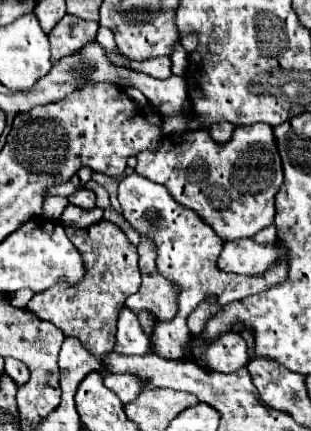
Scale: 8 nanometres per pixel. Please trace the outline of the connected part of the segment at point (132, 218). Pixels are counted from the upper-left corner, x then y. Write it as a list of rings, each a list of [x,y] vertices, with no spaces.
[[[138,173],[126,175],[120,181],[118,187],[118,201],[122,205],[124,219],[142,235],[154,241],[156,245],[156,267],[158,273],[162,273],[164,279],[178,285],[178,313],[172,321],[156,325],[154,331],[154,347],[156,353],[164,359],[180,359],[186,341],[190,339],[190,331],[186,327],[186,317],[192,313],[192,309],[206,299],[206,295],[214,295],[220,305],[228,305],[230,301],[244,299],[248,295],[256,295],[262,291],[268,291],[274,285],[280,285],[288,277],[288,261],[286,257],[280,257],[278,263],[274,263],[268,271],[262,275],[238,275],[238,273],[226,273],[218,267],[218,255],[224,249],[222,237],[214,233],[214,229],[204,223],[198,213],[192,209],[180,205],[170,197],[168,189],[152,183],[150,179],[140,177]]]

